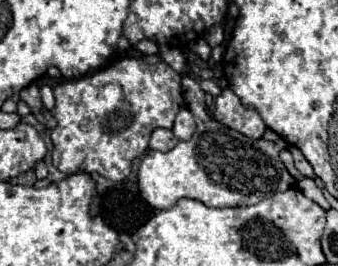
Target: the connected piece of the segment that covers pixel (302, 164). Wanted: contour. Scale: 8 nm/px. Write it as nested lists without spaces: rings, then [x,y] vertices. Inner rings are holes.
[[[291,147],[289,149],[293,153],[293,159],[295,159],[295,167],[305,175],[305,177],[315,177],[313,175],[313,167],[309,165],[309,161],[303,157],[303,153],[297,149],[297,147]]]

